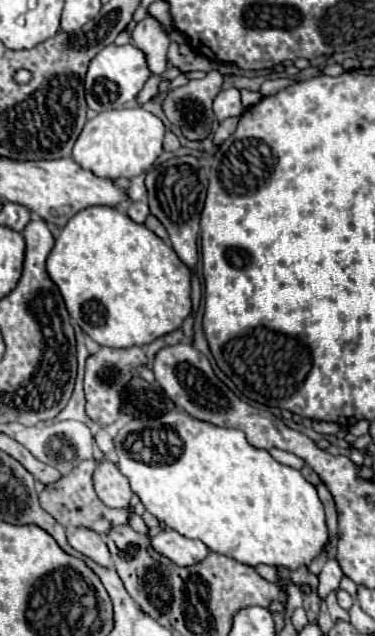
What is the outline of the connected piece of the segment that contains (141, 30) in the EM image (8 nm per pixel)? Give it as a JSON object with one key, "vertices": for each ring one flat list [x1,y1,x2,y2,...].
{"vertices":[[147,16,143,22,139,22,131,34,131,42,133,46,137,46,145,58,147,58,147,66,151,70,151,74,159,76,167,70,167,48,171,42,177,44,185,44,185,36,179,36,177,32,163,32,161,24]]}

